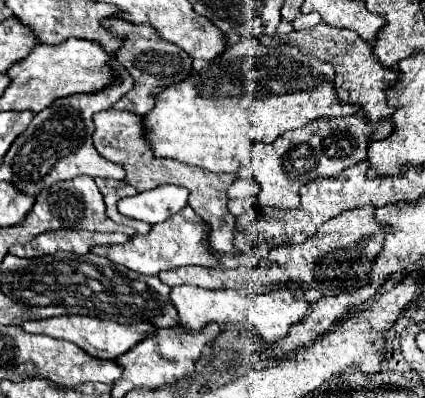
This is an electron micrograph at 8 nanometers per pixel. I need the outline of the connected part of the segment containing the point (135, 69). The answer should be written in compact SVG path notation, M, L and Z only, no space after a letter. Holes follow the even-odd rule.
M107 21L107 29L115 29L115 33L125 35L125 43L115 55L117 55L117 61L129 71L129 75L133 79L131 93L125 93L113 105L115 109L143 115L155 107L157 95L163 89L175 85L177 81L181 83L183 79L187 79L191 75L193 59L183 49L165 41L151 25L135 25L135 23L127 23L127 21ZM175 77L177 77L177 81L175 81Z

